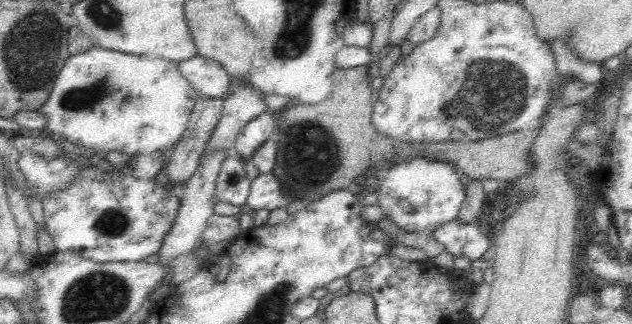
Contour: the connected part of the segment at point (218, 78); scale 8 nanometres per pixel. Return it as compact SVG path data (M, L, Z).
M195 55L177 61L178 71L184 79L205 98L222 98L230 85L230 75L213 59Z

